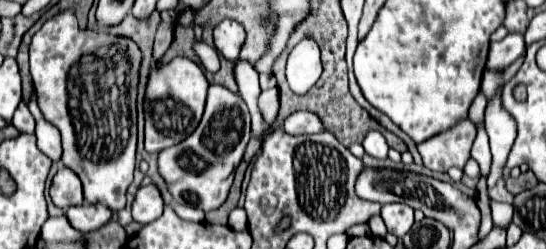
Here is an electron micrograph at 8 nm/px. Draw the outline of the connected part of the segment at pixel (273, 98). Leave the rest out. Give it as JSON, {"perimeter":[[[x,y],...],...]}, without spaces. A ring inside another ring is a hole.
{"perimeter":[[[275,87],[261,92],[258,104],[262,118],[266,118],[266,122],[274,122],[274,118],[276,118],[280,108],[278,88]]]}

